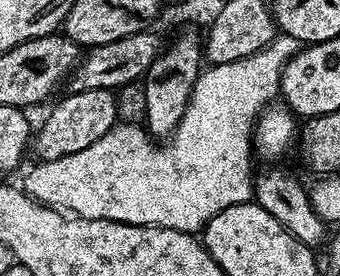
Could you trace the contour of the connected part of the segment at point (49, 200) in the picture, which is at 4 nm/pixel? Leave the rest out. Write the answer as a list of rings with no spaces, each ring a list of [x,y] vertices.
[[[280,33],[277,34],[275,39],[270,41],[268,47],[262,48],[262,50],[250,57],[242,57],[238,61],[211,64],[207,69],[201,70],[198,81],[191,91],[188,108],[182,117],[182,121],[175,131],[172,132],[170,138],[161,142],[164,143],[161,147],[156,144],[159,142],[154,141],[153,136],[149,135],[143,126],[137,125],[135,127],[132,123],[120,121],[117,122],[116,126],[109,129],[106,137],[98,137],[98,141],[94,141],[94,145],[86,145],[86,149],[78,149],[78,153],[70,153],[66,157],[58,157],[58,161],[37,162],[35,164],[36,167],[29,169],[28,176],[25,177],[24,183],[22,182],[23,190],[27,191],[36,202],[43,203],[45,207],[54,207],[61,213],[71,213],[81,219],[109,219],[110,221],[129,223],[139,227],[165,227],[166,229],[178,229],[189,233],[203,232],[207,223],[215,215],[222,213],[222,209],[230,209],[230,205],[253,202],[254,170],[252,171],[252,163],[254,164],[254,148],[252,145],[252,132],[255,128],[256,120],[260,118],[261,111],[277,98],[282,69],[288,64],[290,57],[298,54],[301,46],[302,44],[294,37]]]

